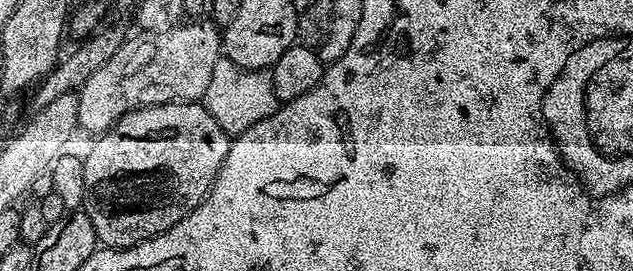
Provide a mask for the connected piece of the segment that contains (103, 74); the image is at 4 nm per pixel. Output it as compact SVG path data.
M195 19L190 23L174 25L169 31L160 33L140 32L139 37L124 40L123 46L78 90L79 99L79 129L88 129L91 135L102 135L118 123L126 113L134 109L143 109L147 105L164 105L174 101L198 102L209 87L209 79L213 79L213 67L221 56L221 33L214 24L204 23Z

